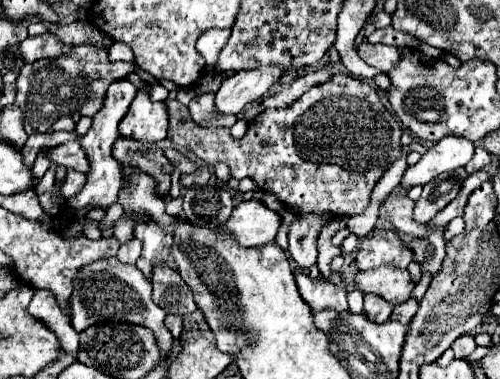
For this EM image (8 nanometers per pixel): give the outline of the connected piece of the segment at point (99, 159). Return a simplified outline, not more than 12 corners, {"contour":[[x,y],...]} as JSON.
{"contour":[[128,80],[110,84],[102,110],[80,140],[88,182],[72,208],[106,210],[122,188],[110,150],[136,88]]}

